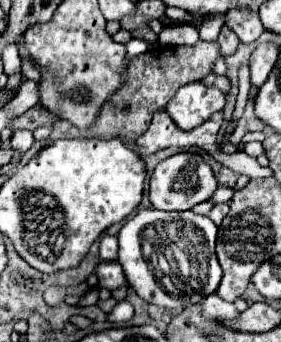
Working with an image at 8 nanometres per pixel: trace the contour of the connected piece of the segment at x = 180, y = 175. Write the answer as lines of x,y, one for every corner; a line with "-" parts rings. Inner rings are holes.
183,152
165,158
157,164
151,174
151,190
149,198
157,210
191,210
195,204
205,202
217,190
217,180
211,166
203,160
203,156
195,152

